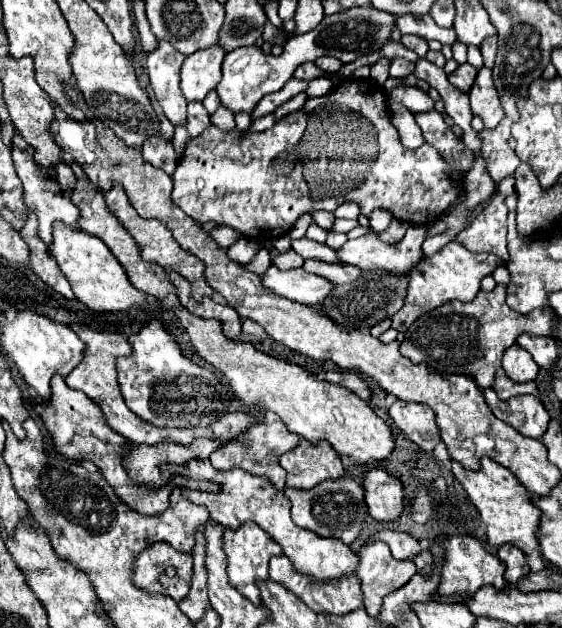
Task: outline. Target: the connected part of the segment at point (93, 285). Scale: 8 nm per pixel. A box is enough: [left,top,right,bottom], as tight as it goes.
[47,223,155,313]

